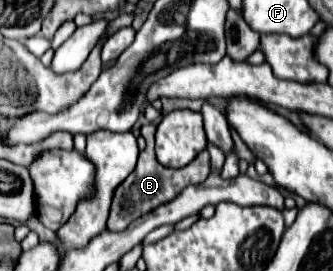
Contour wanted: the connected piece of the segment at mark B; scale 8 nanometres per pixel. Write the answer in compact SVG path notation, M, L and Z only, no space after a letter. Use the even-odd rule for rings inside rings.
M147 124L141 128L141 134L143 138L147 140L147 146L145 150L139 154L139 160L137 160L137 168L127 176L127 180L123 180L119 184L119 188L115 190L115 196L113 196L113 204L111 204L111 214L109 214L109 220L107 220L107 230L113 230L113 232L121 232L125 230L133 220L137 220L139 216L145 216L147 212L155 210L157 206L165 204L165 202L171 202L175 196L179 196L179 192L183 192L183 188L191 186L191 184L201 184L207 174L209 174L209 156L197 156L191 164L187 164L185 168L181 170L175 170L175 168L165 168L157 162L155 158L155 148L153 148L153 138L155 138L155 126L153 124Z

